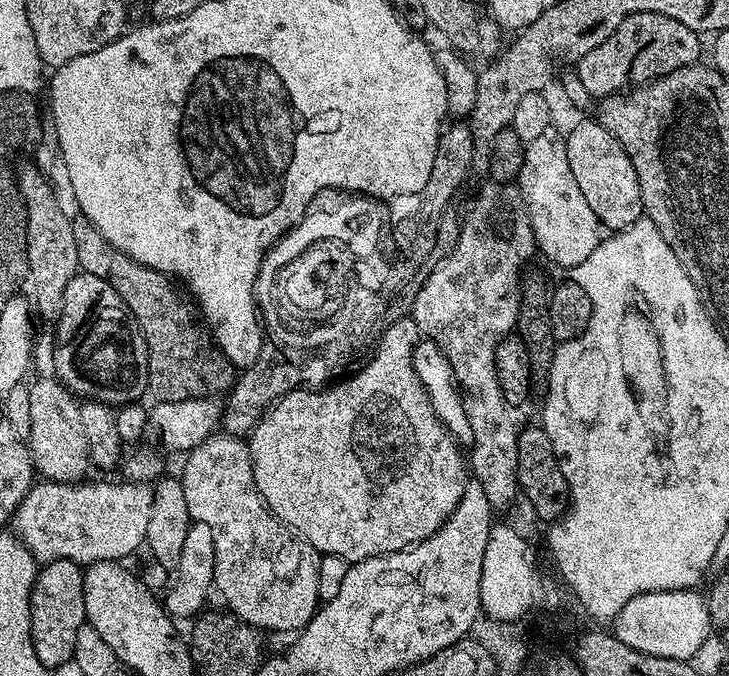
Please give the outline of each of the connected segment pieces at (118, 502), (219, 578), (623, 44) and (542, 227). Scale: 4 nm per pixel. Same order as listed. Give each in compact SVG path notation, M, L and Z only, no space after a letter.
M44 480L33 483L26 498L22 498L10 524L37 562L73 560L81 566L97 564L100 560L120 562L125 559L123 556L145 543L153 485L107 484L104 480L88 483L57 484L55 480Z
M213 434L183 457L184 473L178 476L193 521L210 526L214 534L214 588L220 591L233 616L268 632L299 633L311 622L322 603L320 596L321 553L293 534L273 516L256 488L252 456L239 436Z
M630 14L617 26L614 34L602 42L602 46L594 46L594 50L575 65L574 71L582 86L586 86L589 97L615 96L629 85L639 86L679 68L692 68L700 56L700 40L694 30L682 26L682 22L674 18L666 18L666 14Z
M555 127L548 128L542 134L538 134L538 138L527 141L518 187L524 195L526 210L530 214L530 226L534 230L539 255L544 255L546 259L553 260L568 270L574 270L579 264L586 262L586 258L590 258L590 254L594 254L594 250L599 246L602 225L594 210L590 210L586 198L582 198L582 190L578 190L578 182L574 182L574 174L570 174L570 158L566 158L565 137L561 133L559 136L556 131Z

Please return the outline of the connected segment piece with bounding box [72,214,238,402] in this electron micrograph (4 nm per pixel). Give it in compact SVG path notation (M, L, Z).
M82 214L72 220L72 229L74 247L78 249L79 271L108 280L110 286L118 290L122 302L126 302L136 325L140 327L148 347L148 392L156 395L157 401L166 402L207 396L216 398L227 393L238 375L237 369L233 368L224 357L224 351L212 339L212 333L191 295L177 287L173 277L118 250L102 235L98 226L94 226L94 222Z

